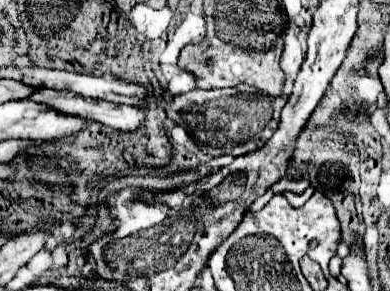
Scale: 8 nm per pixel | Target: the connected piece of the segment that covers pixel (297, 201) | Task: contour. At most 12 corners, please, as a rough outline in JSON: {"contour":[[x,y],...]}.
{"contour":[[308,187],[302,194],[285,191],[282,194],[290,204],[301,207],[313,195],[315,189]]}

